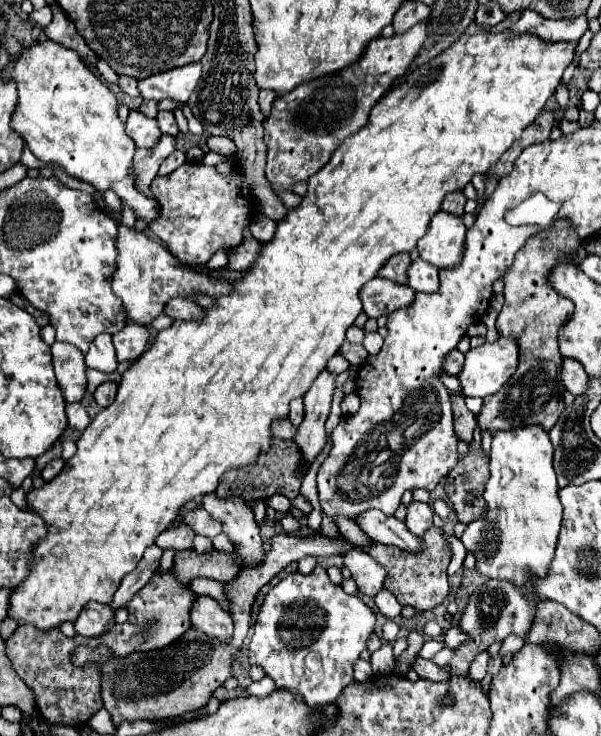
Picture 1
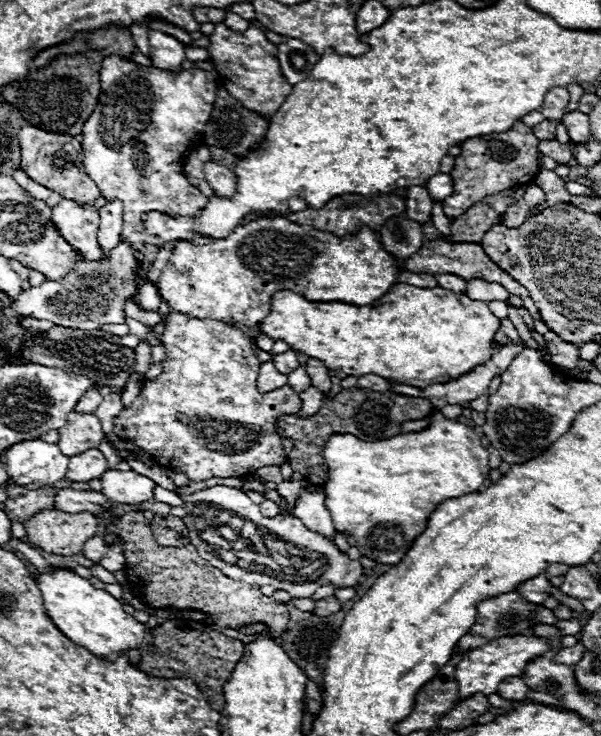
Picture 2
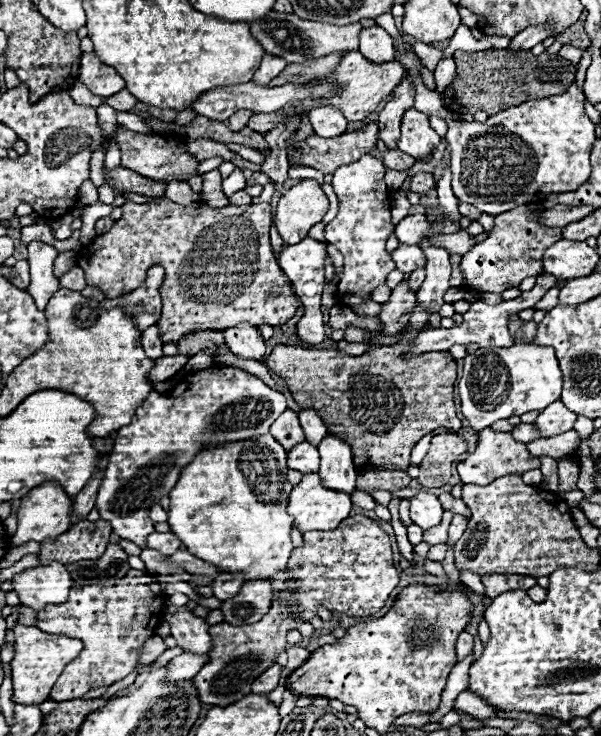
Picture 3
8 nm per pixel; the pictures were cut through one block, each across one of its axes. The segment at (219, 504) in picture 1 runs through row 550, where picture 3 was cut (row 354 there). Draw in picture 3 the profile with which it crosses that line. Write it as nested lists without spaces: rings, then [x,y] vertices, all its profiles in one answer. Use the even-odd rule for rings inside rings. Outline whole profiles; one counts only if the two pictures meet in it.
[[[238,324],[224,330],[226,346],[232,354],[248,358],[248,360],[260,360],[266,352],[264,338],[252,324]]]

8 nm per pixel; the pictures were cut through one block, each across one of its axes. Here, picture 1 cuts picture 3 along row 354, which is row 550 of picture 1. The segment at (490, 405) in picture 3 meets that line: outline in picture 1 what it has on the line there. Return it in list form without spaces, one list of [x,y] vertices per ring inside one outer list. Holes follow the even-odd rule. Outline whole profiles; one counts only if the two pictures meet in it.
[[[530,424],[512,432],[498,432],[490,452],[490,480],[484,490],[484,520],[474,520],[462,534],[462,544],[478,558],[478,572],[484,578],[506,580],[524,592],[534,608],[540,604],[534,578],[546,578],[560,532],[562,504],[552,468],[554,448],[548,432]]]

